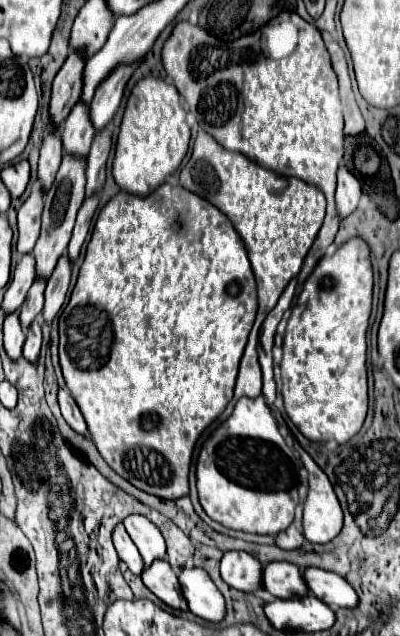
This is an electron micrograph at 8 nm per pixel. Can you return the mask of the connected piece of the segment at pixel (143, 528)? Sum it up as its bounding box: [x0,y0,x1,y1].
[124,515,166,565]

